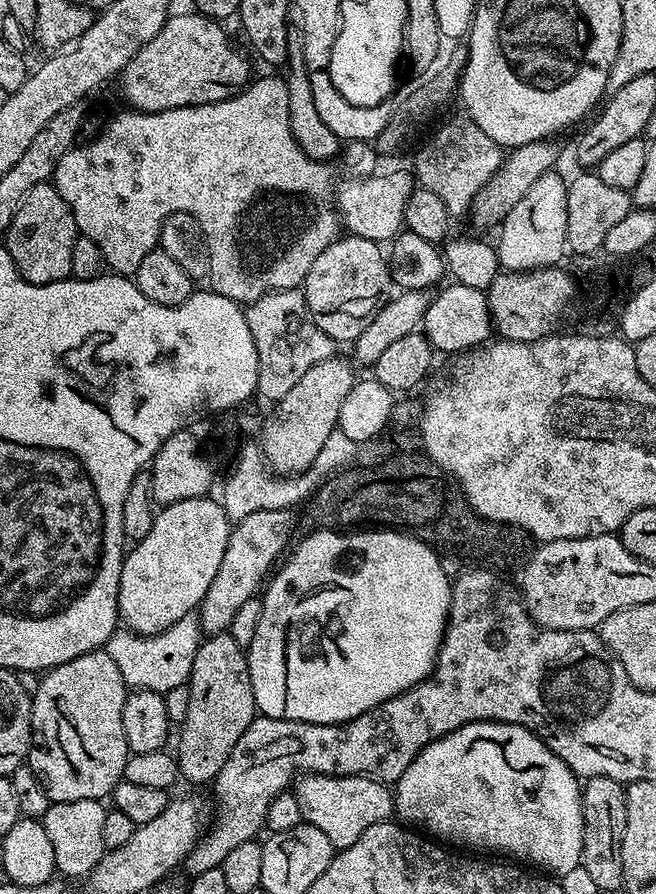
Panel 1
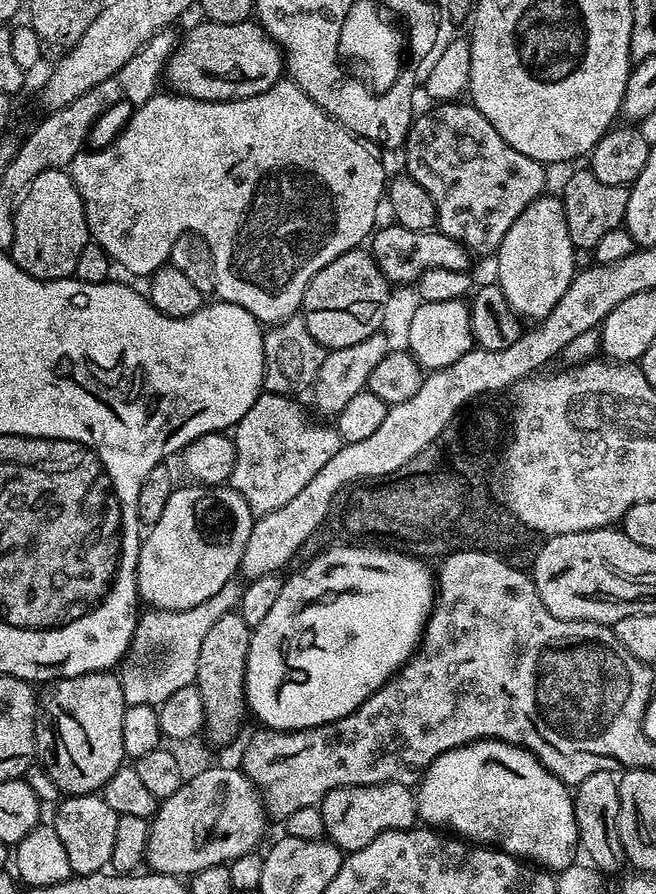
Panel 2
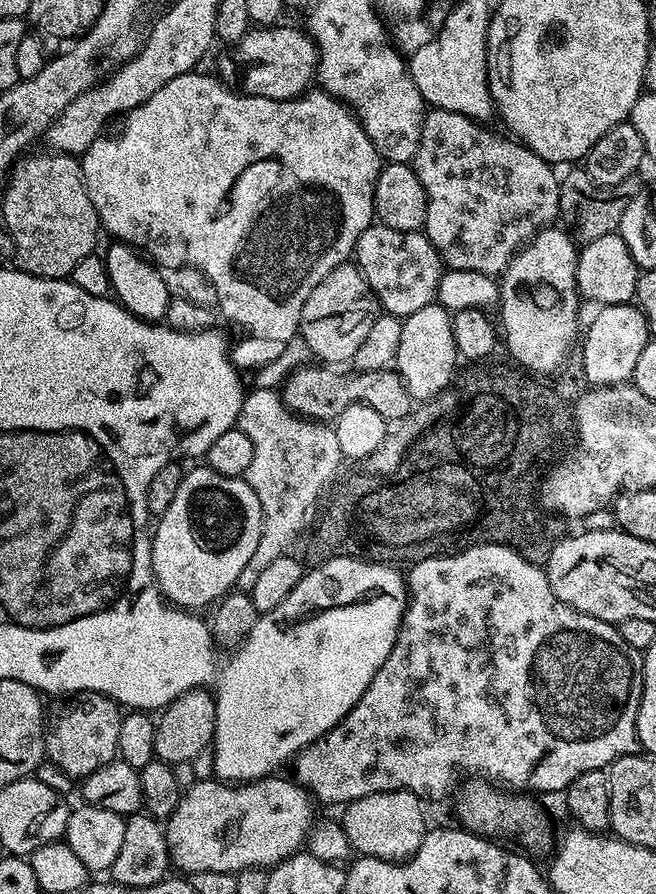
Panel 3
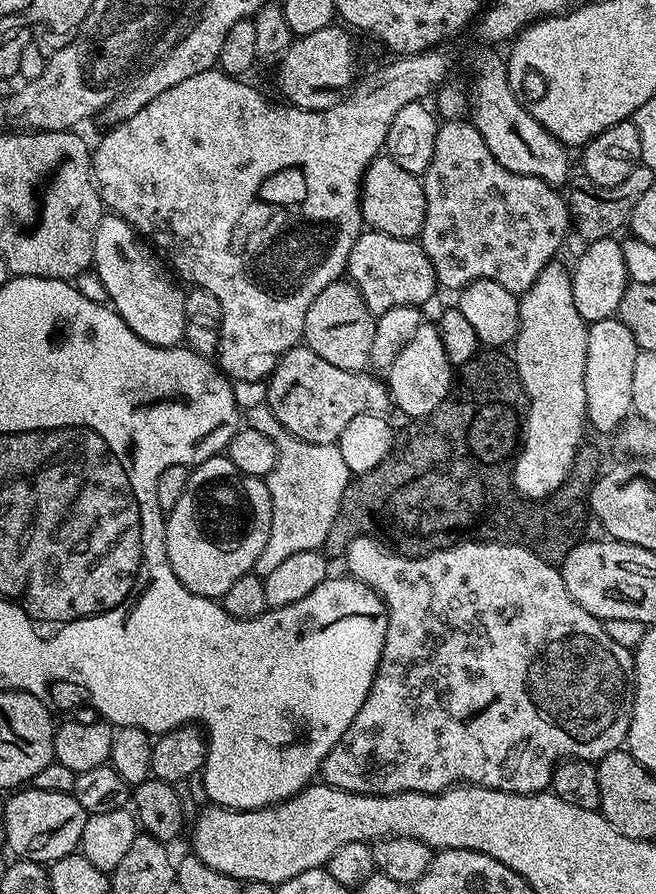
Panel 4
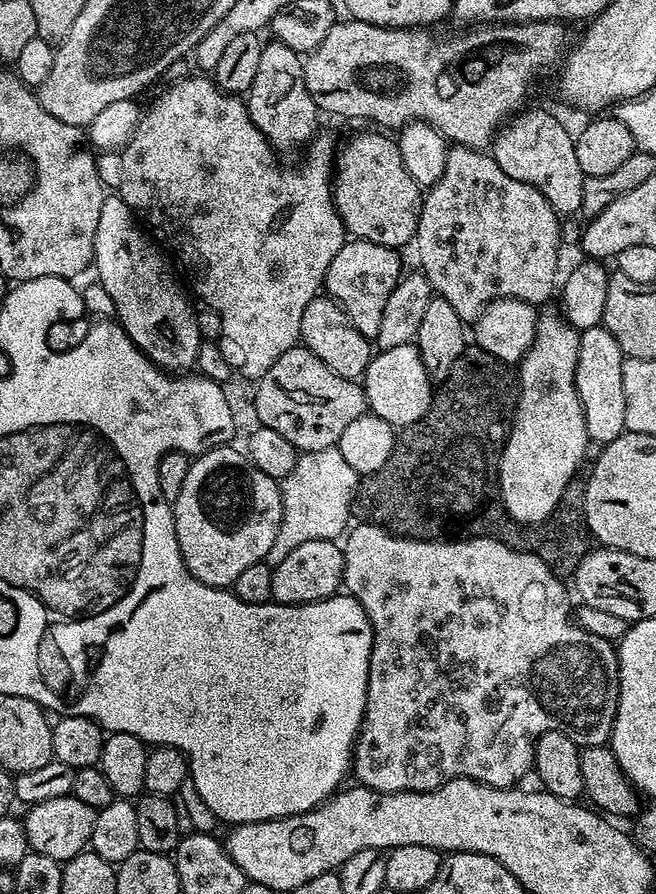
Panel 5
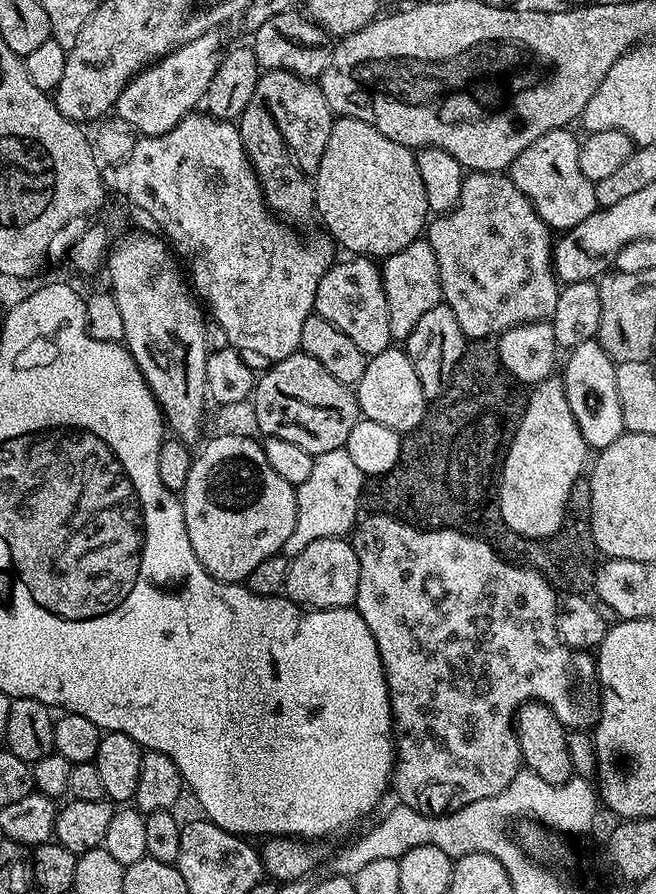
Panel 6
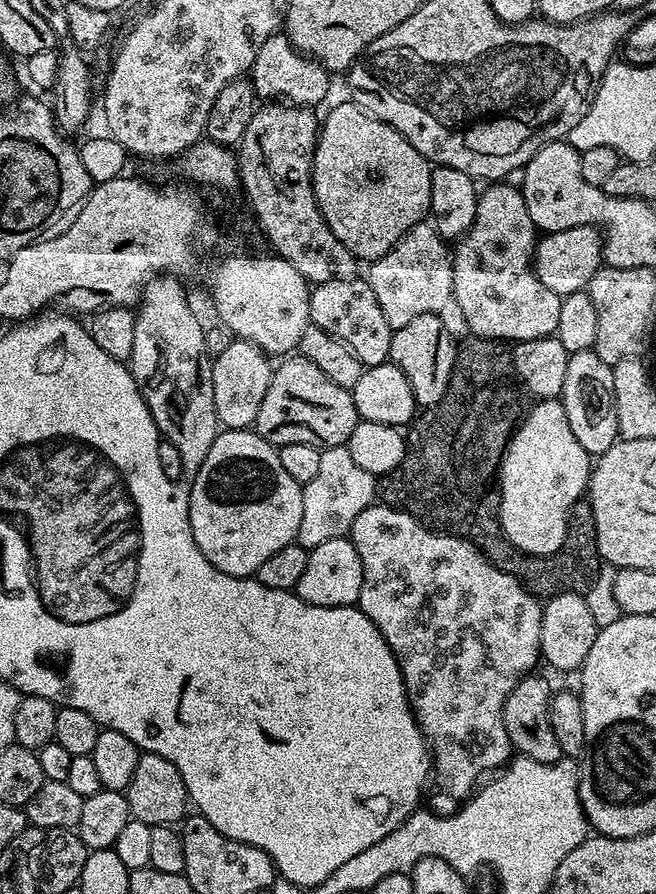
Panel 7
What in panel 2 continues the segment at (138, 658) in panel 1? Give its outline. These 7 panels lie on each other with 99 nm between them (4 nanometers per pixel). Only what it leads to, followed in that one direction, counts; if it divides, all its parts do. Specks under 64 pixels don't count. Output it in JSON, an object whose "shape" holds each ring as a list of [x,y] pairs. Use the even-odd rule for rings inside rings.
{"shape":[[[232,579],[213,594],[206,602],[198,602],[198,606],[190,606],[190,610],[146,610],[138,617],[135,634],[132,636],[131,653],[150,660],[146,665],[142,660],[132,664],[125,663],[120,672],[123,686],[123,698],[126,706],[150,705],[157,707],[177,690],[195,683],[197,674],[198,653],[203,639],[210,632],[222,614],[239,609],[240,599],[244,593],[244,584],[239,579]]]}

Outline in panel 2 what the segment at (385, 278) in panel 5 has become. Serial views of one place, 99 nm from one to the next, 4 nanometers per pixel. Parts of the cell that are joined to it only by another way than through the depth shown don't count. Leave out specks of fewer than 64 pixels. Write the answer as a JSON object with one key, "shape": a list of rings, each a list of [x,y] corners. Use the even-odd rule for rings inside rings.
{"shape":[[[395,222],[389,223],[389,225],[389,228],[380,226],[375,229],[370,240],[370,251],[384,277],[393,285],[415,285],[416,281],[420,279],[420,273],[426,271],[427,268],[469,271],[470,253],[461,244],[454,242],[454,238],[450,238],[438,230],[419,232],[418,230],[406,230]]]}

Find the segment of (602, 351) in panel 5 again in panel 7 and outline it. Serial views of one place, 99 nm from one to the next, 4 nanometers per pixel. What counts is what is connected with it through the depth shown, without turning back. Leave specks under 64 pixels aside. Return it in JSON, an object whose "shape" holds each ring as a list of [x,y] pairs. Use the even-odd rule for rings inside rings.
{"shape":[[[595,350],[571,353],[566,362],[566,382],[560,396],[566,418],[570,422],[570,430],[574,430],[574,438],[578,438],[582,450],[586,450],[592,458],[610,450],[620,434],[614,402],[612,365],[602,362]]]}

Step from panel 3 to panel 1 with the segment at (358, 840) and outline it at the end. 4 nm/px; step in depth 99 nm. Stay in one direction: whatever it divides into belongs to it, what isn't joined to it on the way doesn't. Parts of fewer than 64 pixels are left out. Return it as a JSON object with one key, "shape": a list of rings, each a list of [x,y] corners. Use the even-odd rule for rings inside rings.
{"shape":[[[304,774],[295,781],[294,791],[303,823],[322,830],[336,850],[354,846],[370,826],[385,823],[394,812],[393,789],[385,781],[371,780],[369,776]]]}

